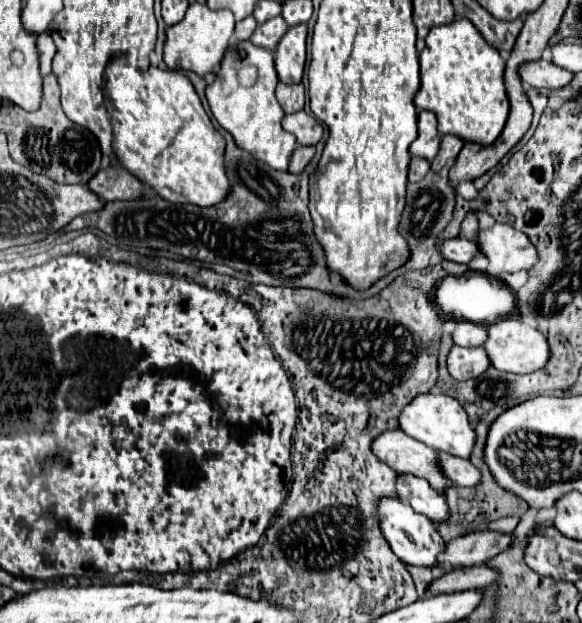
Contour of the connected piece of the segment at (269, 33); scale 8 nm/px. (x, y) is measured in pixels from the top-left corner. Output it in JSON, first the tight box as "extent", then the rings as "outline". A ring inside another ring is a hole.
{"extent":[250,16,288,52],"outline":[[[276,16],[276,18],[272,18],[272,20],[264,22],[264,24],[258,24],[256,34],[252,34],[250,40],[256,42],[258,46],[268,48],[270,52],[274,52],[278,42],[280,42],[280,38],[286,34],[286,30],[288,30],[288,24],[284,22],[284,18]]]}

